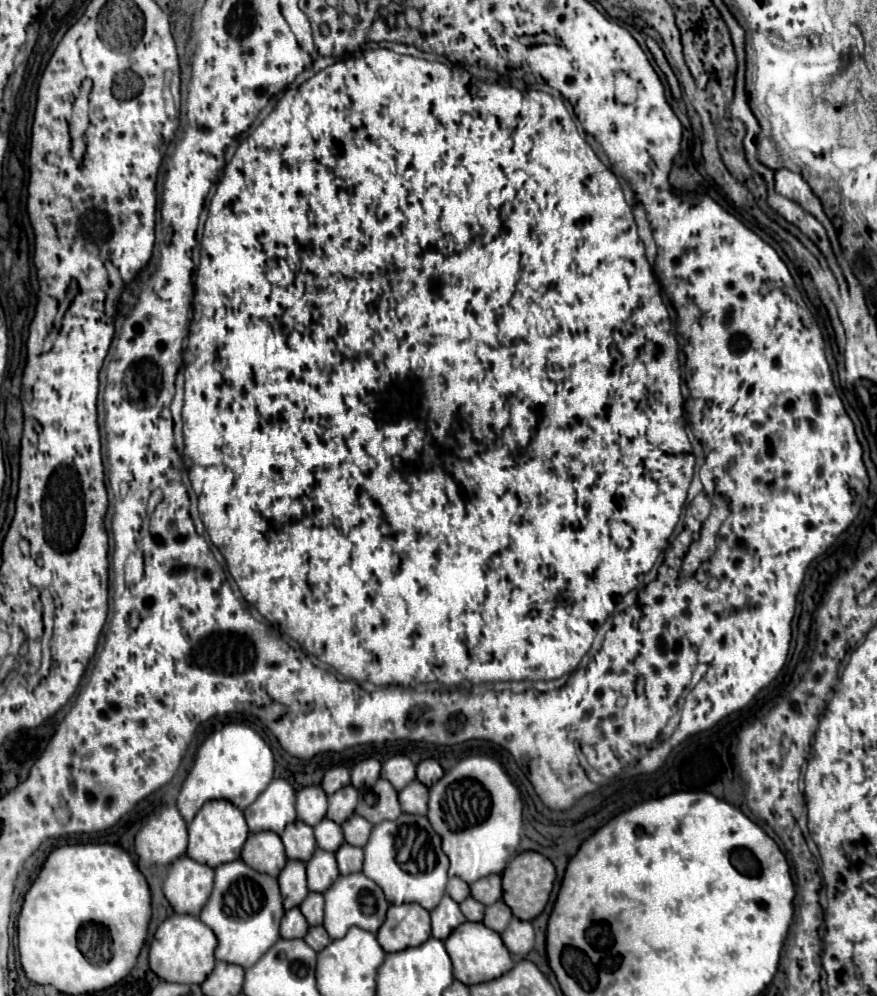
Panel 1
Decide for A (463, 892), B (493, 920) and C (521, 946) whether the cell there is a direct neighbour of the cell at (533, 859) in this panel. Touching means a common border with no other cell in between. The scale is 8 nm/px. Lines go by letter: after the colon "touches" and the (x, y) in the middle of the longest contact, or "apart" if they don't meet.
A: apart
B: touches (508, 906)
C: touches (522, 919)

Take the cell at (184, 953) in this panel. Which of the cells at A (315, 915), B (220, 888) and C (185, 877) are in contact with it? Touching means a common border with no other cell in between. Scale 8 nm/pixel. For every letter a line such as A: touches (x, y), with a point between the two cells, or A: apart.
A: apart
B: touches (211, 931)
C: touches (185, 914)

